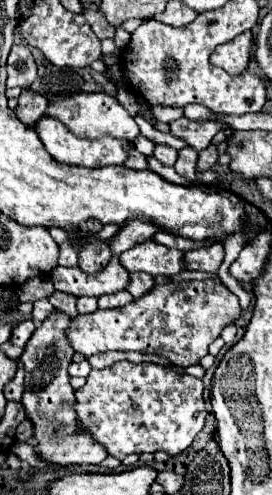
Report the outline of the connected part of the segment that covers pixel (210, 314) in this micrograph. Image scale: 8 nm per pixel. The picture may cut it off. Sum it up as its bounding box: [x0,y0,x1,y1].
[69,280,239,366]

